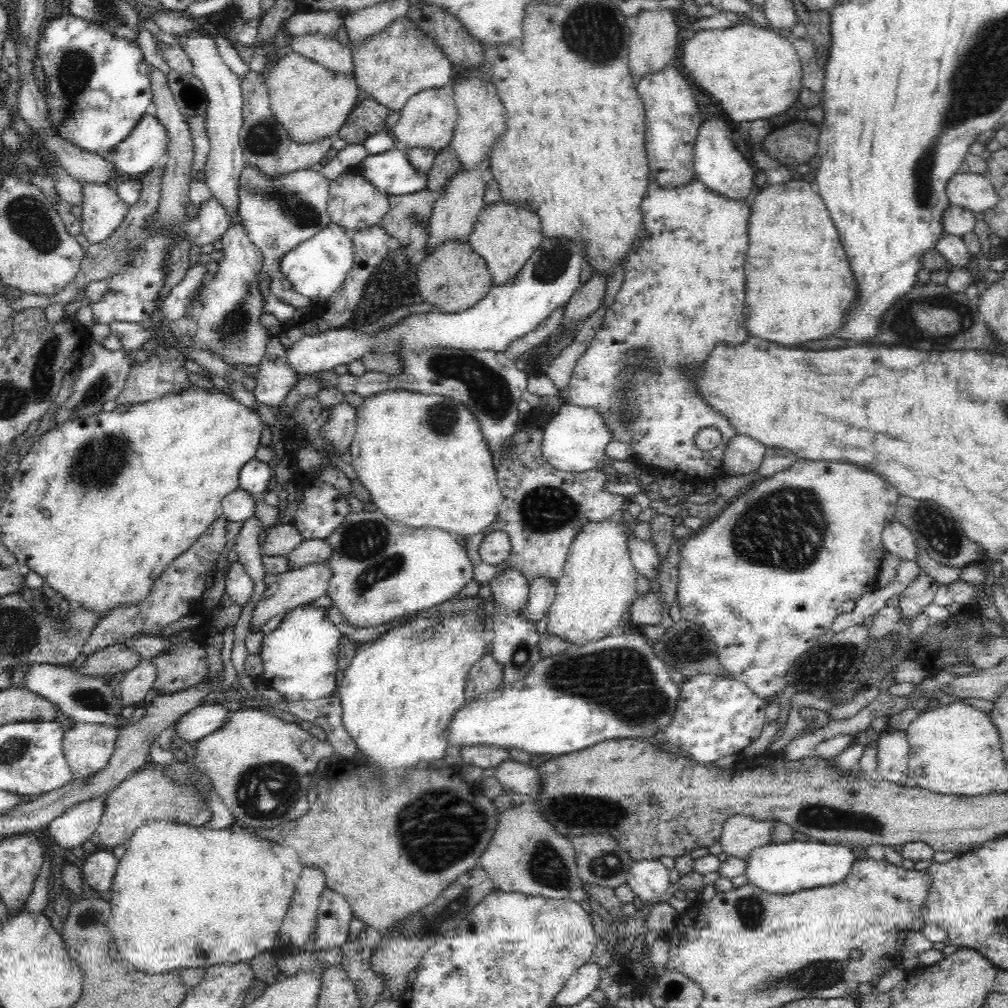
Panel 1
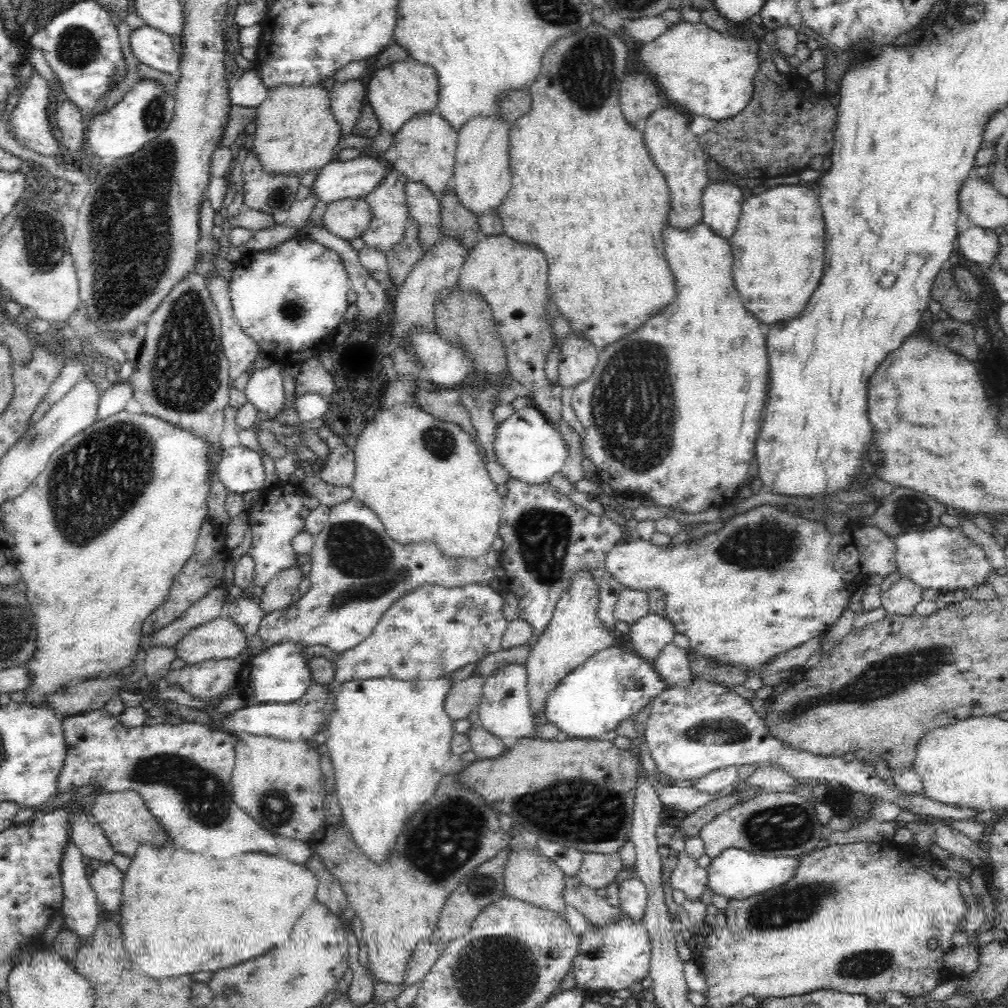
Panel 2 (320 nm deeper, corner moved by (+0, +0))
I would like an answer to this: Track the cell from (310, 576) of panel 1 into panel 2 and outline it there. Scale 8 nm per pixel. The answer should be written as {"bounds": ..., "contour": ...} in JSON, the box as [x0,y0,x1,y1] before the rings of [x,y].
{"bounds":[175,615,250,665],"contour":[[[227,615],[193,628],[175,646],[177,658],[188,665],[204,660],[235,658],[250,642]]]}

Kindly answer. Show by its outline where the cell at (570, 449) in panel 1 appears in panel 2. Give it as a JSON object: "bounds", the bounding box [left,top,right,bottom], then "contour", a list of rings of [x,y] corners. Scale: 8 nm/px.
{"bounds":[494,405,566,485],"contour":[[[527,405],[515,411],[507,420],[496,424],[494,432],[496,463],[508,472],[508,480],[518,479],[528,485],[548,483],[565,465],[566,444],[537,408]]]}

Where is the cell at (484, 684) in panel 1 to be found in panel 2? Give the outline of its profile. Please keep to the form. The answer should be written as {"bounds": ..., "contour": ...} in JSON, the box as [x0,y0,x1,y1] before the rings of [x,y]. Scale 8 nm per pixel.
{"bounds":[444,675,485,720],"contour":[[[480,675],[454,681],[444,696],[444,711],[452,720],[465,719],[475,706],[478,706],[483,694],[485,679]]]}

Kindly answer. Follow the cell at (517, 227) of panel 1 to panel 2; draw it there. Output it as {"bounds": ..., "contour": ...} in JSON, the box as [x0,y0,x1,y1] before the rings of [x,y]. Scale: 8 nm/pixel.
{"bounds":[457,235,562,424],"contour":[[[508,235],[481,236],[469,250],[459,274],[457,287],[464,293],[476,293],[488,303],[496,328],[504,343],[509,374],[517,388],[527,389],[538,403],[538,411],[553,424],[562,420],[562,402],[552,395],[546,378],[546,358],[553,347],[552,325],[547,314],[556,312],[549,291],[549,268],[546,257],[536,246],[514,241]]]}

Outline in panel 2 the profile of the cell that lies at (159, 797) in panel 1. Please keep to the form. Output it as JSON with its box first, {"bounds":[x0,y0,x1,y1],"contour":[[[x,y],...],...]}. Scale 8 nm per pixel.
{"bounds":[88,790,166,858],"contour":[[[127,790],[119,793],[102,793],[92,798],[88,805],[92,816],[103,828],[111,847],[118,854],[133,858],[137,848],[144,843],[162,847],[166,842],[166,831],[152,818],[148,807],[144,805],[143,798],[136,791]]]}

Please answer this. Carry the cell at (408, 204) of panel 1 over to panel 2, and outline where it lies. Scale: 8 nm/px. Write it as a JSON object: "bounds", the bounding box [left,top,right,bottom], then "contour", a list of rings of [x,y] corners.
{"bounds":[385,218,424,288],"contour":[[[411,218],[409,222],[404,238],[385,254],[389,278],[398,288],[410,274],[413,266],[424,256],[424,251],[416,239],[418,229],[416,225],[411,224]]]}

